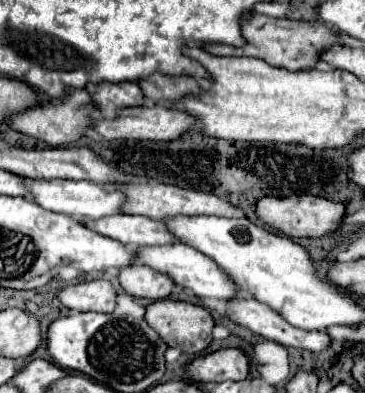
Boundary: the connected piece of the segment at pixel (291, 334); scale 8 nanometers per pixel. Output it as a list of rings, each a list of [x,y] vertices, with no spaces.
[[[232,299],[228,303],[228,317],[238,325],[248,327],[252,333],[286,347],[320,353],[332,345],[328,333],[292,327],[282,315],[278,315],[278,311],[272,311],[266,303],[256,299]]]

